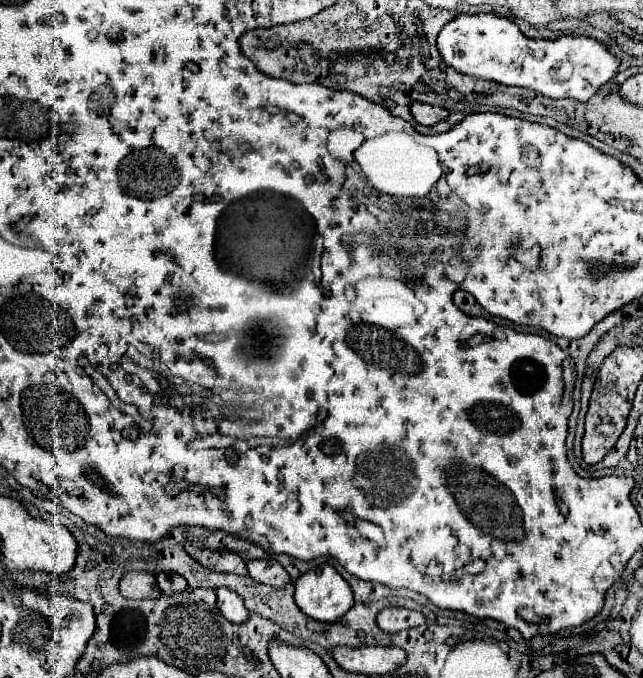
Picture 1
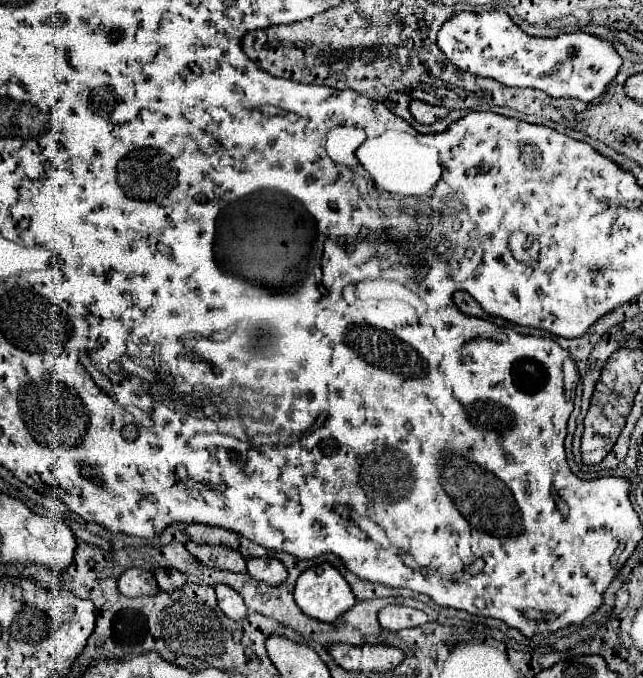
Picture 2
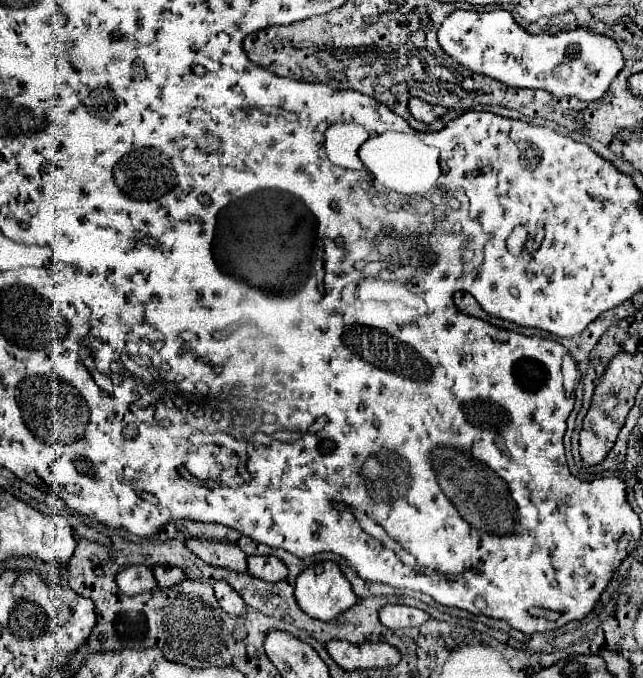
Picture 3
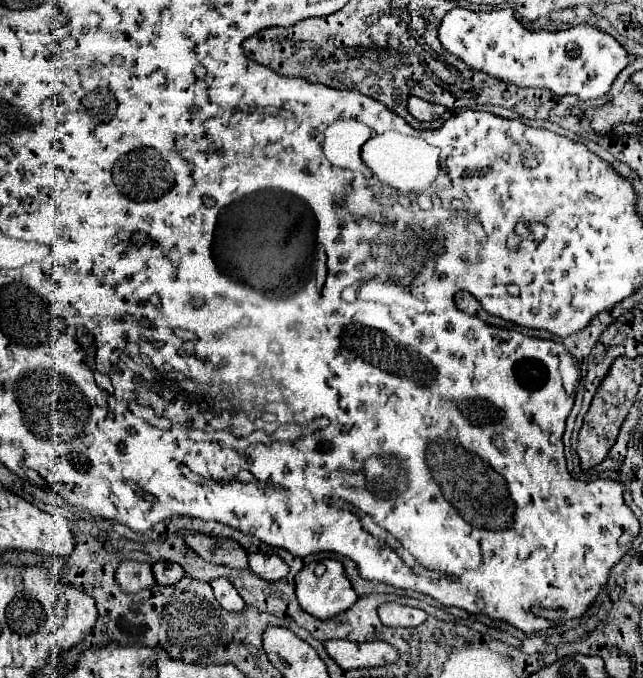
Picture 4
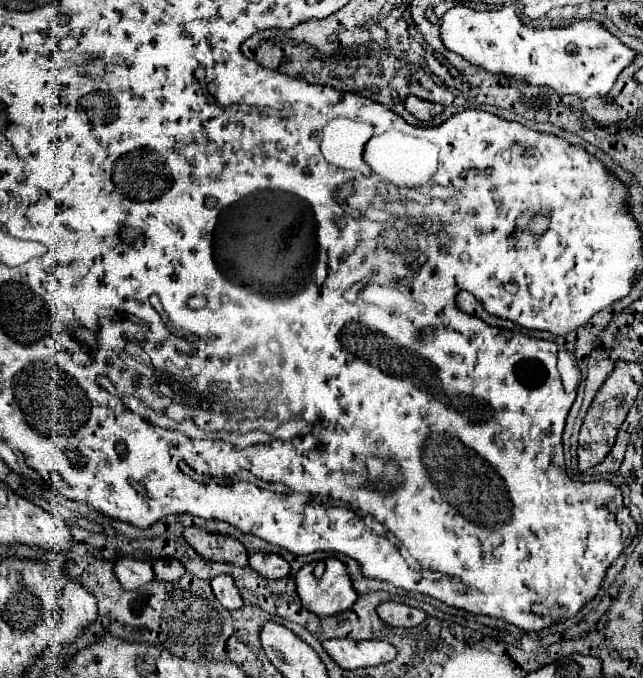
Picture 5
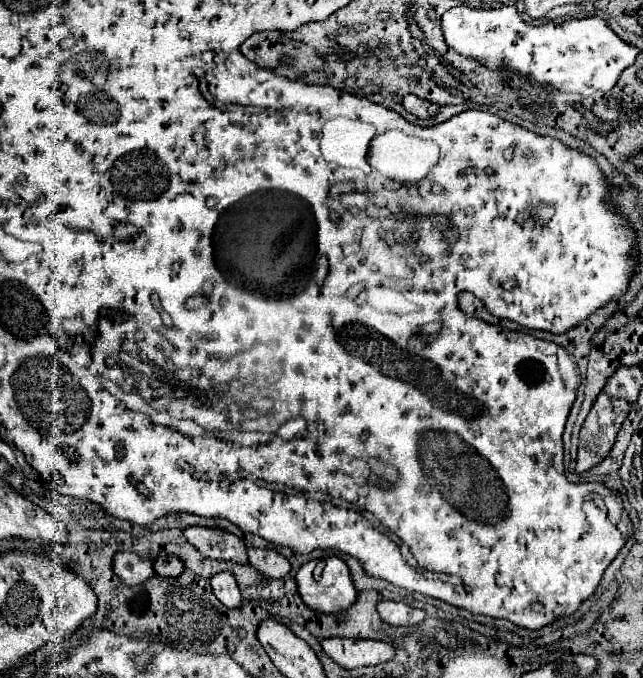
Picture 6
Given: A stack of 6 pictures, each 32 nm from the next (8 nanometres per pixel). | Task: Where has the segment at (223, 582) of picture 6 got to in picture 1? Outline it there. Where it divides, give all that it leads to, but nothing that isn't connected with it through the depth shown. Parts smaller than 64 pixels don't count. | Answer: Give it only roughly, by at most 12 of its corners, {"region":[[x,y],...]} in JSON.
{"region":[[220,586],[218,608],[230,622],[248,620],[248,610],[236,592]]}

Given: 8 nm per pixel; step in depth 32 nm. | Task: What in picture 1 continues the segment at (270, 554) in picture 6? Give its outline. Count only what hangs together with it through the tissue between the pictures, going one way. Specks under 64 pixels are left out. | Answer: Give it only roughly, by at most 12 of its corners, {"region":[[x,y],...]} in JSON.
{"region":[[274,558],[250,560],[248,574],[256,582],[282,588],[288,572]]}

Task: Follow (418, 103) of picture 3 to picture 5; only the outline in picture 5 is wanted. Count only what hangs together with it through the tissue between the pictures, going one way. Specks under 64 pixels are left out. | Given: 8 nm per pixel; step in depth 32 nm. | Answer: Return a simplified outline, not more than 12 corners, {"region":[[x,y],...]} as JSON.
{"region":[[408,96],[404,106],[418,120],[432,120],[440,104]]}

